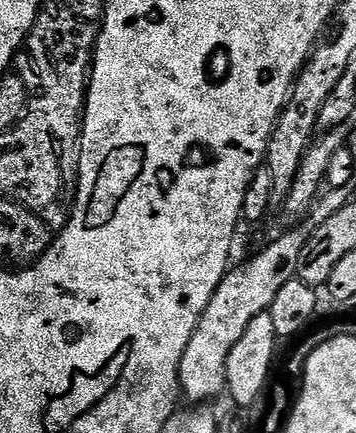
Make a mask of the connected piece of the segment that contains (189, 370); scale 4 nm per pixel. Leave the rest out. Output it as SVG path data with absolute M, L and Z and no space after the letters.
M305 230L285 232L278 240L271 241L262 252L255 253L246 264L241 264L238 268L237 265L230 267L226 272L224 278L219 282L215 294L211 294L211 302L207 302L207 310L203 310L203 314L195 326L195 334L191 334L191 342L187 342L187 350L183 350L183 358L179 362L179 378L184 399L189 399L189 402L213 402L209 400L215 399L220 392L226 391L227 358L231 354L235 342L239 342L239 338L243 338L243 330L247 330L247 326L251 326L251 318L268 312L271 302L275 302L275 294L279 294L279 290L283 290L283 286L287 286L287 282L296 277L299 254L303 254L303 246L308 237L309 232Z

